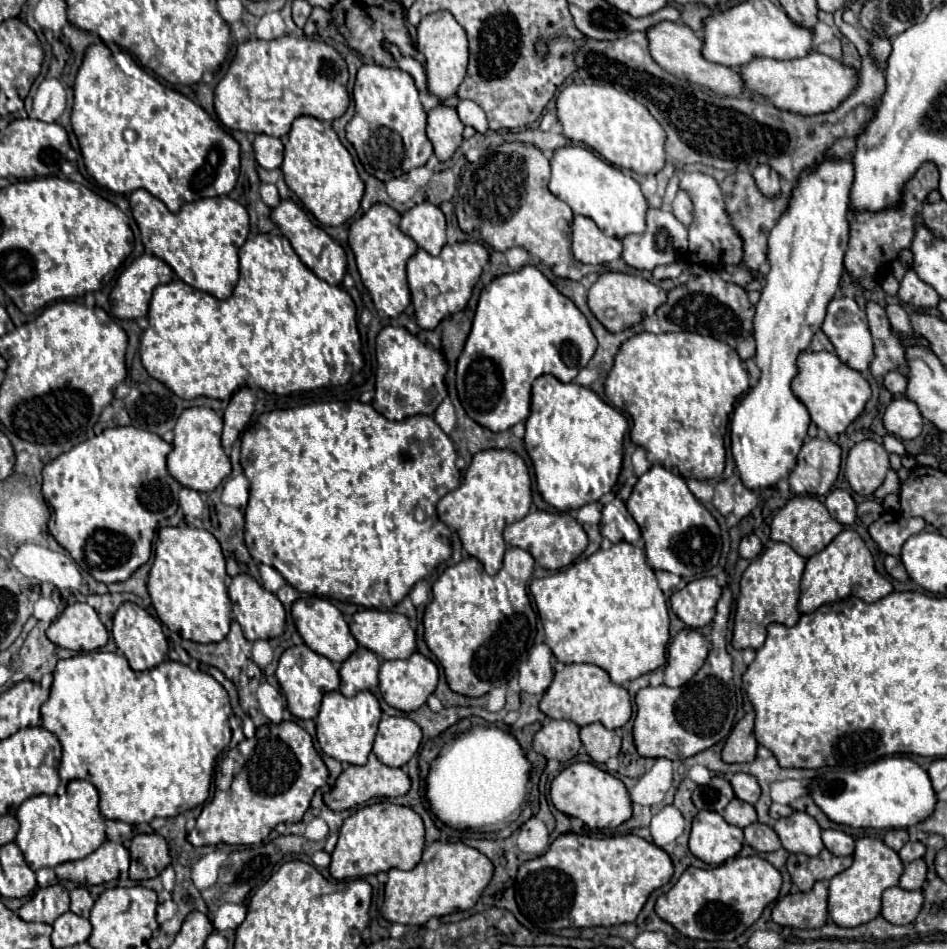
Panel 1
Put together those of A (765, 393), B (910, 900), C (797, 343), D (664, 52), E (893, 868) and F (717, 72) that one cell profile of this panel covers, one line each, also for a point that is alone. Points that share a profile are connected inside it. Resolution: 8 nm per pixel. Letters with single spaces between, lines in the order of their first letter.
A C
B
D F
E

